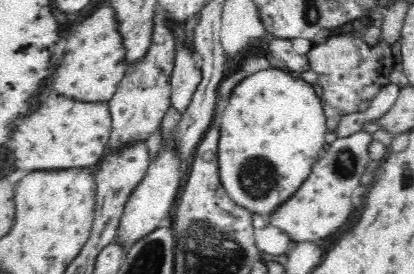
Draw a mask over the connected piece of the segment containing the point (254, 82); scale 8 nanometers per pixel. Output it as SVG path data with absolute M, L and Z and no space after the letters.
M270 66L243 78L219 116L222 186L236 204L265 217L300 188L327 143L327 119L319 94L290 72Z

